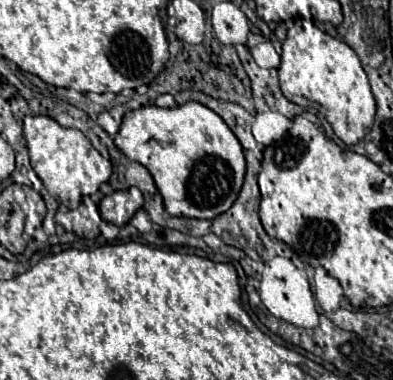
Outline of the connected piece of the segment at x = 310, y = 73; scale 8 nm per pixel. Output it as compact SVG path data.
M298 18L294 26L288 28L278 72L282 94L294 104L318 110L346 146L354 146L370 132L376 102L356 52L348 44L322 32L310 18Z

